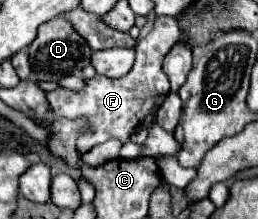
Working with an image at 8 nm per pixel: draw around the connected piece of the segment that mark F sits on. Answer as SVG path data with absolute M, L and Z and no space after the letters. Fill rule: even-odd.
M156 16L150 34L136 44L136 62L126 76L110 80L106 76L96 74L94 78L84 78L82 90L64 90L64 88L52 90L46 94L50 112L44 118L36 118L34 122L38 126L50 126L58 118L68 118L68 120L84 118L88 122L88 128L84 128L76 140L76 150L80 154L90 152L94 146L110 138L128 142L132 132L144 122L144 118L152 112L158 112L158 108L162 106L164 98L170 92L170 80L162 70L162 60L178 40L180 40L178 20L170 16Z

